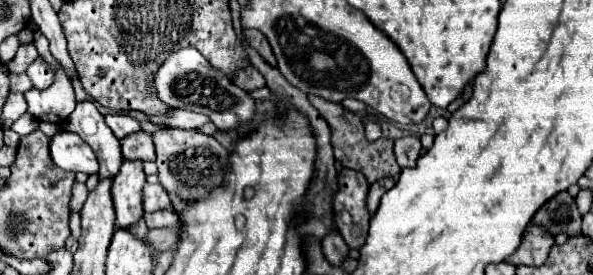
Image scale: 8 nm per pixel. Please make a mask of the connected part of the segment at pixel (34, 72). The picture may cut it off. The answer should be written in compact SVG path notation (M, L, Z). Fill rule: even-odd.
M37 57L29 67L27 67L27 75L33 81L33 85L37 89L47 89L53 83L53 69L41 59Z

